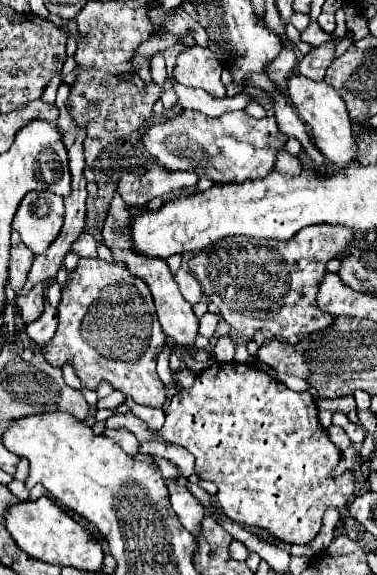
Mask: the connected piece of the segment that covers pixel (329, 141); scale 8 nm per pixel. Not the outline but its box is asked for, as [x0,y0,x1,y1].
[286,72,356,168]

